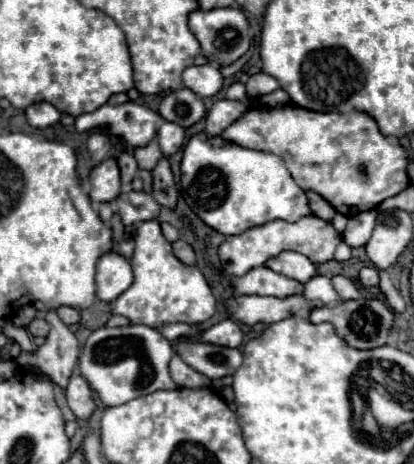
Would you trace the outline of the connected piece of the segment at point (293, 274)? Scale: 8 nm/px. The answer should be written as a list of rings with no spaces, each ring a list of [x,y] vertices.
[[[282,251],[280,255],[268,259],[266,267],[276,273],[282,273],[290,279],[296,279],[300,283],[306,283],[316,275],[314,263],[306,255],[296,253],[296,251]]]

